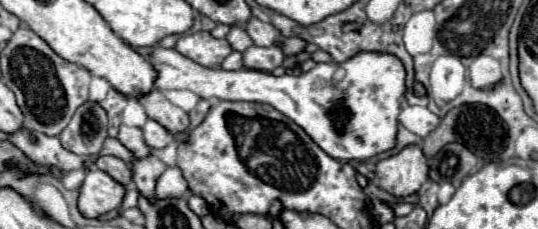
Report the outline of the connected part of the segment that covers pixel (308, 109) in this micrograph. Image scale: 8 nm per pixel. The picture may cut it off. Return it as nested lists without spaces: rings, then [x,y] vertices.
[[[155,48],[149,62],[159,70],[155,86],[159,90],[191,90],[199,98],[245,100],[271,104],[275,110],[301,126],[307,136],[337,160],[367,160],[393,148],[397,134],[399,98],[405,94],[405,68],[399,58],[379,52],[359,52],[351,60],[339,64],[315,64],[303,74],[285,74],[275,78],[267,72],[205,68],[187,60],[175,50]]]

